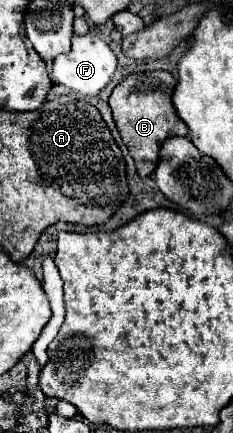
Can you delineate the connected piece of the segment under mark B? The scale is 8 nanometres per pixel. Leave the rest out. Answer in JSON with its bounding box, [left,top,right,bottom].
[109,71,187,177]

